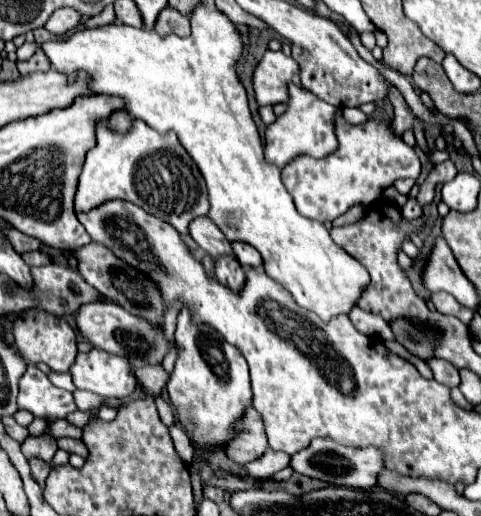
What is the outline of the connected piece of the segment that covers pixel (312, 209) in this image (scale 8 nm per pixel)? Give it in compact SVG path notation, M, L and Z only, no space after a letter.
M338 112L336 120L336 136L340 146L332 156L322 160L298 156L298 160L292 160L282 170L282 180L292 194L298 212L318 222L332 222L352 204L374 204L380 198L380 192L392 186L394 180L412 176L418 178L422 168L414 148L406 146L404 140L394 134L392 119L383 121L378 117L370 117L366 124L352 126Z

